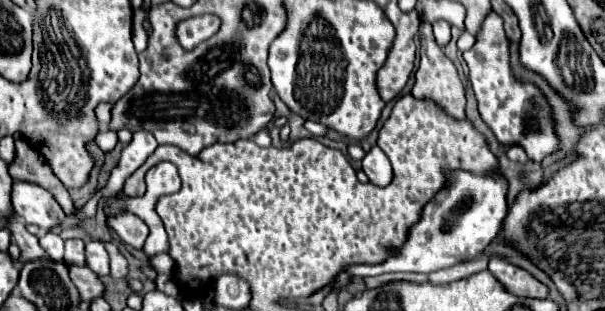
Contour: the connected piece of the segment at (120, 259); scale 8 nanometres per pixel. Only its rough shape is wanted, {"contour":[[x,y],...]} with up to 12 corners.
{"contour":[[105,242],[111,255],[111,277],[127,279],[127,259],[112,242]]}

